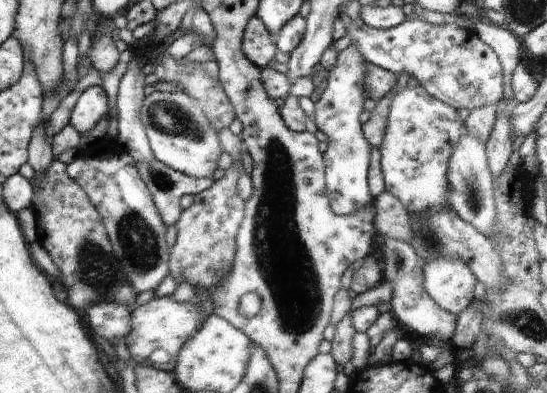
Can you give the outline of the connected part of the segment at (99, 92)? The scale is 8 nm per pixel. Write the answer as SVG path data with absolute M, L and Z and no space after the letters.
M102 86L85 89L73 107L69 123L81 135L90 131L105 115L111 114L108 100Z

